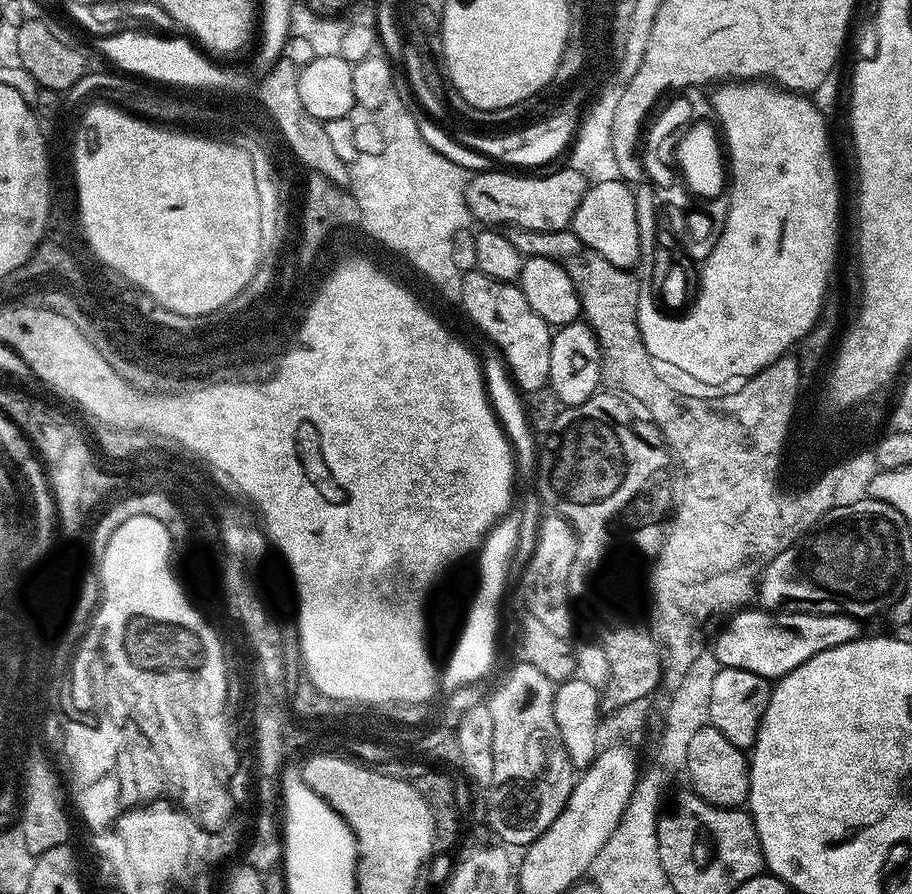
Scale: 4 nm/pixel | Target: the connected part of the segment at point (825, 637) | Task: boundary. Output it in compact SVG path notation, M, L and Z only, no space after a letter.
M749 606L737 611L732 620L716 636L714 653L721 668L737 668L750 674L760 675L766 681L775 682L802 666L814 654L822 650L834 650L834 646L846 646L846 642L861 639L860 624L855 615L846 612L814 612L811 610L761 610Z

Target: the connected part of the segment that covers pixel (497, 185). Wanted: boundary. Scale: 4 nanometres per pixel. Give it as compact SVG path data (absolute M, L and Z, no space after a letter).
M564 166L561 172L552 172L549 176L515 176L515 171L488 172L480 170L475 173L472 181L463 185L464 202L468 205L471 215L481 220L484 226L511 226L525 228L535 232L563 232L572 223L574 210L580 204L586 191L586 181L570 166Z

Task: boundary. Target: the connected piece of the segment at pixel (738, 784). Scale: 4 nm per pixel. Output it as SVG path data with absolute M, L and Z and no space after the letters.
M700 727L686 749L683 771L688 774L691 791L697 792L706 802L719 808L740 808L748 799L750 790L750 760L745 749L739 748L718 729Z

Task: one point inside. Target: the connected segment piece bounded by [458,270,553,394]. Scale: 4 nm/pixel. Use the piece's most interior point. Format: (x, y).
(498, 307)

